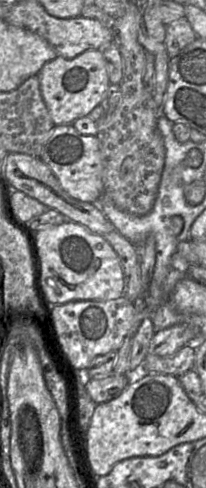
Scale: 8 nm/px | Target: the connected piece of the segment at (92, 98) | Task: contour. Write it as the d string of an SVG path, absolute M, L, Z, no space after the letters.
M87 50L71 59L57 56L37 75L43 100L55 126L73 124L78 118L88 116L101 103L110 85L102 50Z

